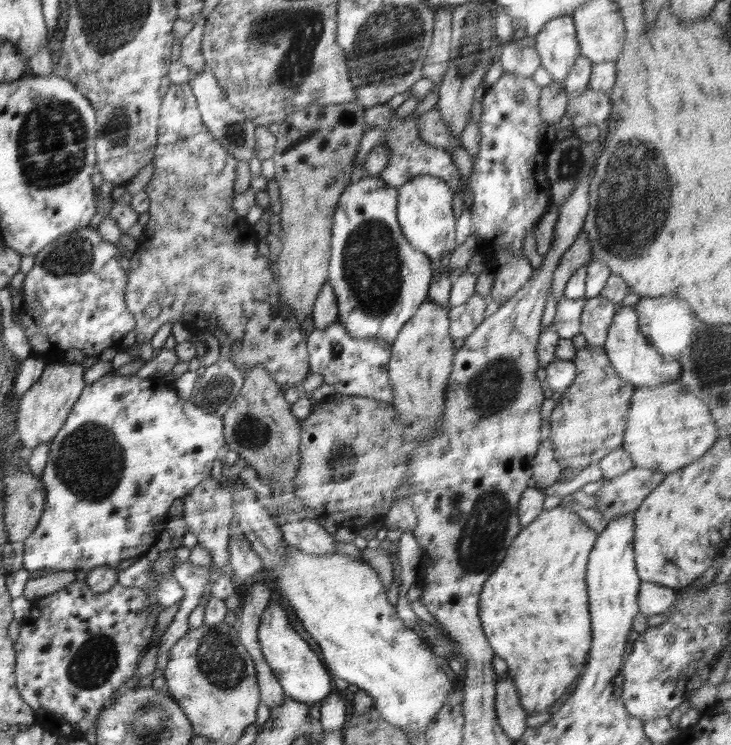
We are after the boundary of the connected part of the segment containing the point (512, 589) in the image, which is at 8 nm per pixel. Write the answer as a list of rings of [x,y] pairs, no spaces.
[[[563,505],[543,510],[514,538],[506,558],[492,572],[480,591],[480,620],[492,650],[506,660],[507,676],[512,678],[526,716],[549,711],[583,674],[590,648],[590,616],[586,592],[586,562],[597,534],[580,516]]]

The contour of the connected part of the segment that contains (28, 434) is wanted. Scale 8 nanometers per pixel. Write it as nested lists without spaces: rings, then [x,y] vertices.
[[[52,361],[46,364],[40,378],[24,394],[15,412],[15,433],[31,451],[38,444],[50,443],[65,425],[66,418],[86,386],[84,368],[80,364]]]

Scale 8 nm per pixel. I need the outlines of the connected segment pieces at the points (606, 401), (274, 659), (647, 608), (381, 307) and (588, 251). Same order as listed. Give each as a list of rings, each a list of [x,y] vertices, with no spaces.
[[[587,344],[577,350],[573,358],[576,378],[563,393],[561,402],[552,410],[550,437],[553,454],[564,469],[584,469],[597,464],[617,448],[623,447],[623,437],[628,425],[628,411],[634,386],[612,368],[603,347]]]
[[[270,600],[270,604],[266,606],[266,610],[260,618],[258,643],[260,643],[260,649],[262,649],[266,662],[282,685],[286,696],[290,696],[296,702],[316,706],[322,704],[322,700],[335,691],[332,687],[333,677],[330,671],[323,666],[316,651],[312,650],[308,643],[294,630],[288,616],[286,616],[286,611],[276,601]]]
[[[641,582],[637,596],[639,612],[648,616],[664,613],[676,600],[675,589],[652,582]]]
[[[364,176],[353,180],[341,194],[333,216],[328,268],[329,282],[336,294],[337,320],[354,339],[376,338],[393,343],[402,326],[409,322],[422,302],[429,298],[428,290],[433,274],[431,258],[416,250],[402,234],[397,221],[397,190],[382,178]]]
[[[582,228],[582,232],[578,234],[574,244],[562,254],[560,262],[553,274],[553,283],[551,284],[552,298],[554,302],[558,302],[563,296],[563,292],[568,280],[576,272],[576,270],[587,266],[592,259],[592,244]]]

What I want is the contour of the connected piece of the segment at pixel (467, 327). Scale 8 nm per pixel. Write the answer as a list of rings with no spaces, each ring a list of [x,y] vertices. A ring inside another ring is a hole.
[[[472,294],[464,304],[450,308],[449,333],[454,339],[470,336],[484,320],[484,310],[489,300],[480,294]]]

